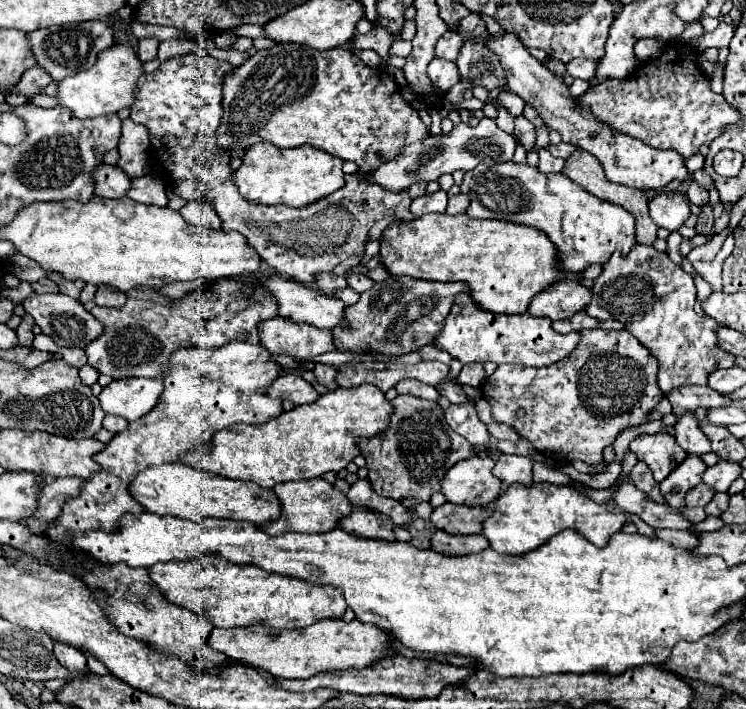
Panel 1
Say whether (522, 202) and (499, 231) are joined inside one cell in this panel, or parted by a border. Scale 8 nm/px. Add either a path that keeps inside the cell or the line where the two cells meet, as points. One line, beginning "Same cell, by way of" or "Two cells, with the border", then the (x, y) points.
Two cells, with the border (464, 213), (471, 218), (502, 220), (537, 228), (538, 231), (544, 232), (549, 237), (554, 247), (557, 247)

